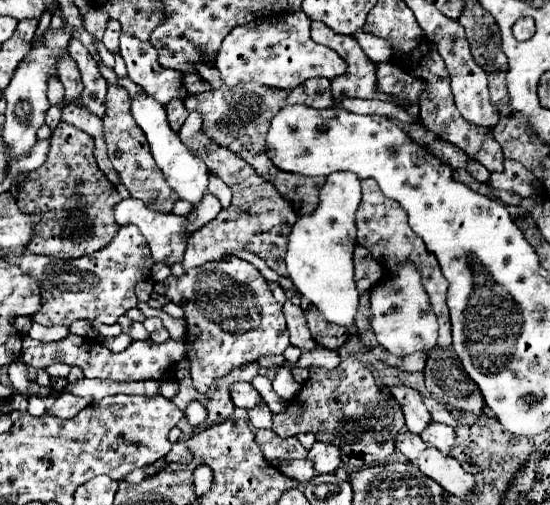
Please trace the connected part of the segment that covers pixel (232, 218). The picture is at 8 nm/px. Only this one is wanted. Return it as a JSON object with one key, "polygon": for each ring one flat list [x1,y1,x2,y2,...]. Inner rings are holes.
{"polygon":[[192,111,186,119,186,123,182,125,180,129,180,139,184,141,184,145,188,145,188,149,192,149,192,153,196,153,196,157,200,157,206,165,208,165,208,171,214,173,216,177,220,177,230,189,232,189,232,203,228,209,220,211,218,217,210,223,206,223,204,227,200,227,198,231,194,231,190,237,188,237,188,245,186,245,186,253,184,253,184,259,182,259,182,267,184,271,192,269,192,267,200,267,208,261,220,261,224,259,226,255,234,255,236,251,250,251,254,255,258,255,262,261,266,261,266,265,270,269,274,269,278,275,286,277,286,265,284,265,284,253,286,253,286,235,288,235,288,229,292,227,292,221,296,221,296,211,294,211,294,205,282,197,274,187,272,183,268,183,264,177,260,177,244,159,240,159,236,153,232,153,230,149,226,147,220,147,214,139,210,139,204,129,202,129,202,115,198,111]]}

